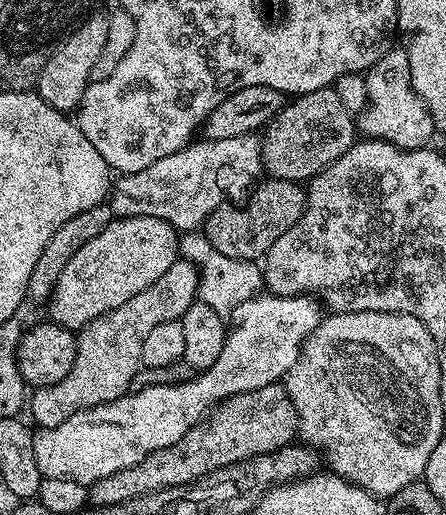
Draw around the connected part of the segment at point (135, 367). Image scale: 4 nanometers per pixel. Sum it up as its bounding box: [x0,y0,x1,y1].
[27,259,199,429]

